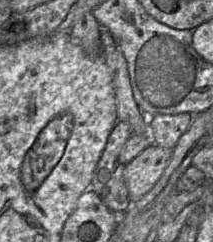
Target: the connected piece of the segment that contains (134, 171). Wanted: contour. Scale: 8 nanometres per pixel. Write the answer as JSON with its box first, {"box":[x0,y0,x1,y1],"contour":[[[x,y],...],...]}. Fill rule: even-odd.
{"box":[123,144,171,202],"contour":[[[150,144],[125,165],[123,176],[132,202],[140,200],[155,186],[171,156],[171,149]]]}

